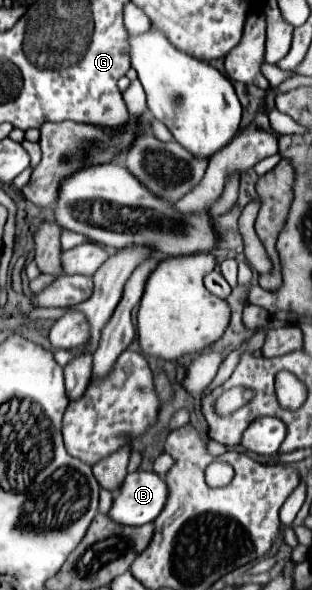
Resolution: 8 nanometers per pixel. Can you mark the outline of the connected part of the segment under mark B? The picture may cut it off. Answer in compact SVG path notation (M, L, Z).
M153 471L129 473L113 501L109 517L121 525L145 525L159 517L169 499L169 487Z

